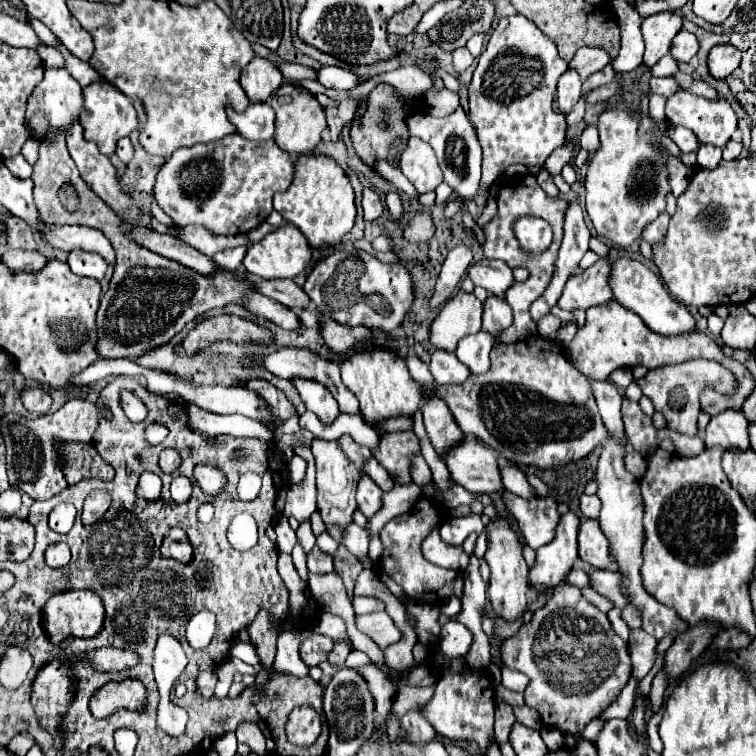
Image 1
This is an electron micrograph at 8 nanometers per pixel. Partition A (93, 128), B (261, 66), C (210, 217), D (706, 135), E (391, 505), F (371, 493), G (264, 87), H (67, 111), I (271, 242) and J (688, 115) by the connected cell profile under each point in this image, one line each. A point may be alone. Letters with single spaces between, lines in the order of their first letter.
A
B G
C
D J
E
F
H
I

